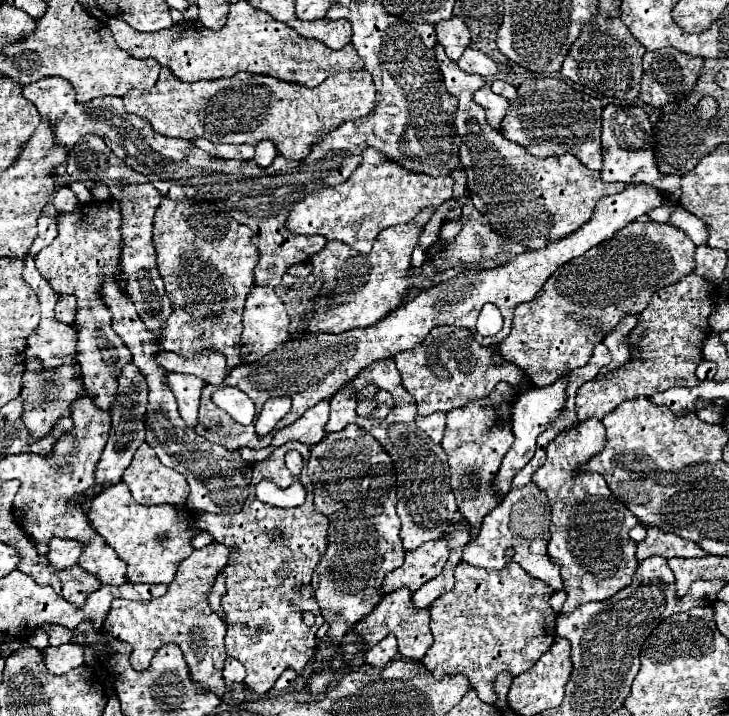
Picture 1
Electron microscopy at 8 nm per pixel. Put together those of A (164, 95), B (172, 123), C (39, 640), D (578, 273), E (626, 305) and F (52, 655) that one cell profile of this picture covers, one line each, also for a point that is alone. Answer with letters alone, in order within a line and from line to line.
A B
C
D E
F

